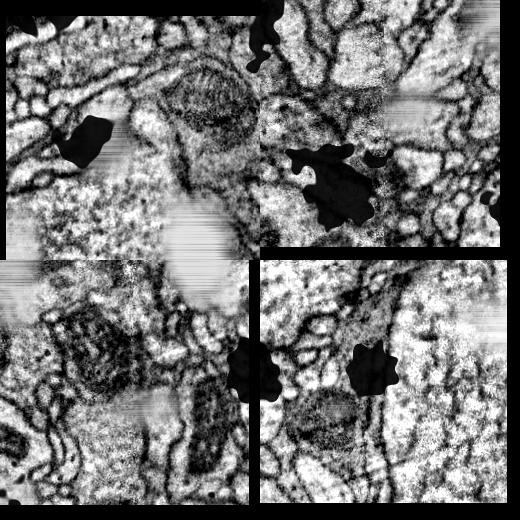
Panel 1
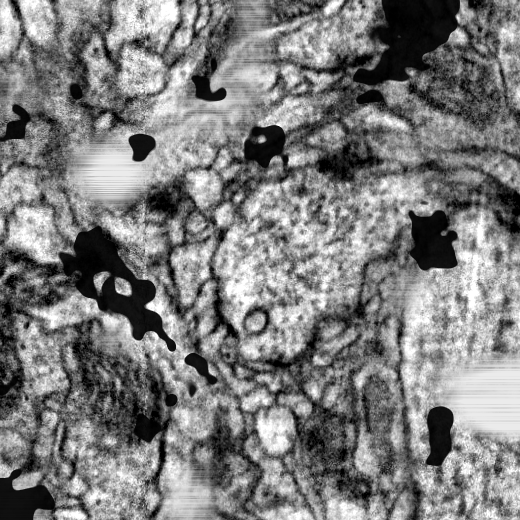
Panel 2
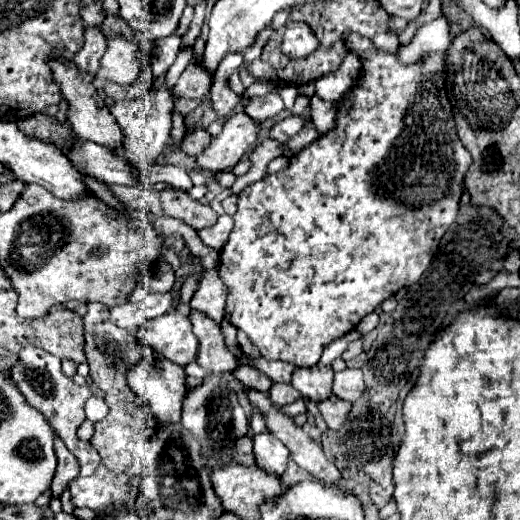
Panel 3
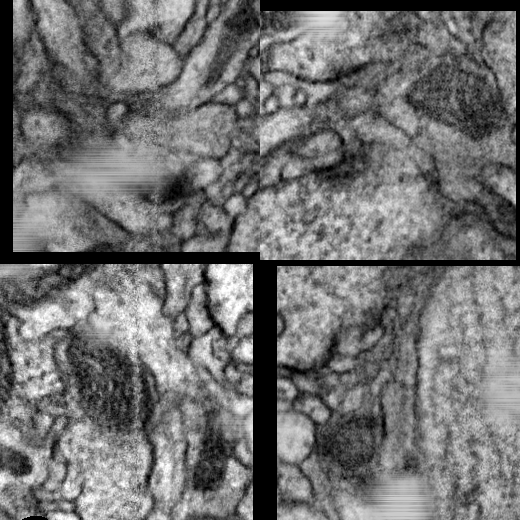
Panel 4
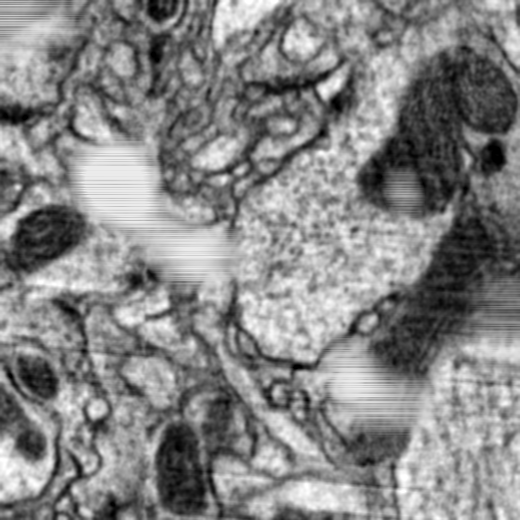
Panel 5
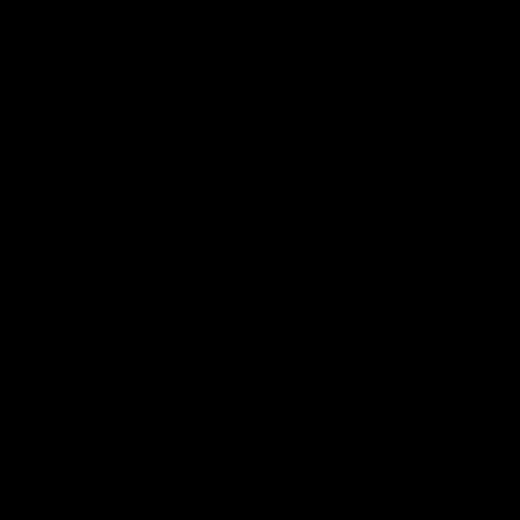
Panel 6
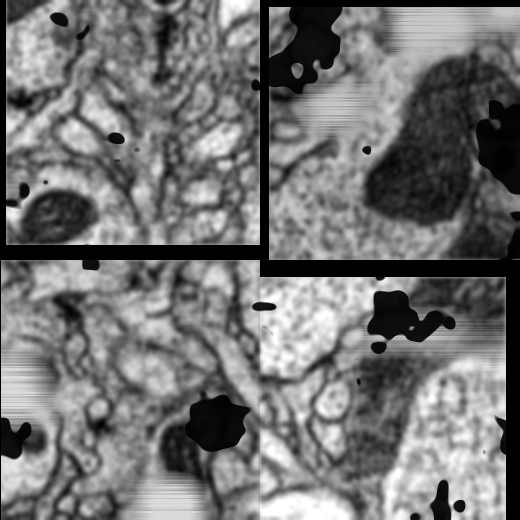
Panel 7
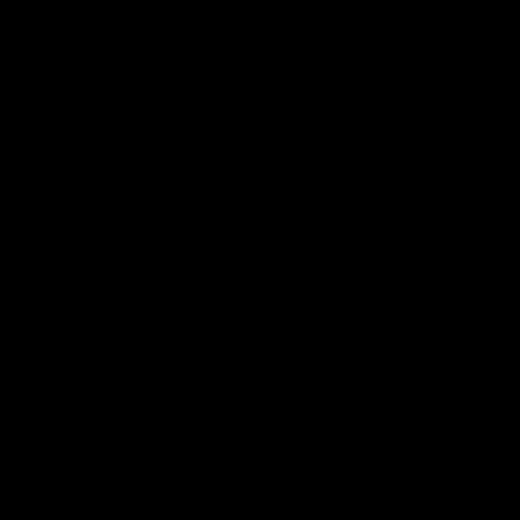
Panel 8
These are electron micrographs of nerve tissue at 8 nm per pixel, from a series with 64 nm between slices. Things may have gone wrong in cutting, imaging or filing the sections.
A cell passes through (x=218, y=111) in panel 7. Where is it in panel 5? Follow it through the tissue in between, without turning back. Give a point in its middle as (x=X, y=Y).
(x=224, y=113)

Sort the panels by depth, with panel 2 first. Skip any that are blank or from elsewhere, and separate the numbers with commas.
2, 4, 1, 3, 5, 7

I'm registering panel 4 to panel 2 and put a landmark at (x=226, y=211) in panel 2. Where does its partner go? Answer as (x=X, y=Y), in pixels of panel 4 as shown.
(x=238, y=202)

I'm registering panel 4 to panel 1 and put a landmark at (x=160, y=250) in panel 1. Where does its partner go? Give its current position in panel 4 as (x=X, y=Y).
(x=409, y=245)

